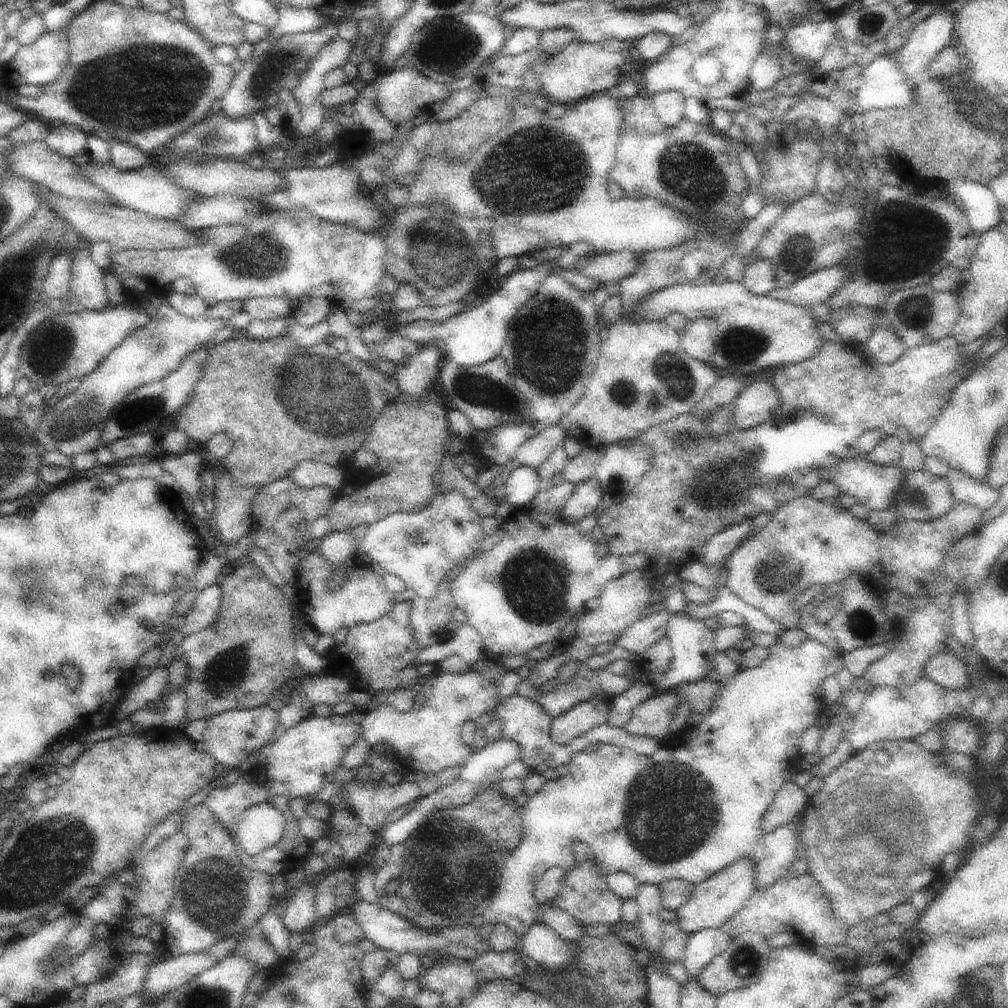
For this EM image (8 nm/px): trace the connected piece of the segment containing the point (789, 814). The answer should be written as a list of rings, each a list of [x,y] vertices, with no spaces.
[[[789,778],[781,786],[781,790],[775,794],[773,804],[765,812],[763,822],[761,822],[761,830],[765,834],[771,834],[775,828],[793,822],[795,816],[799,816],[805,810],[807,800],[809,800],[809,796],[793,782],[793,778]]]

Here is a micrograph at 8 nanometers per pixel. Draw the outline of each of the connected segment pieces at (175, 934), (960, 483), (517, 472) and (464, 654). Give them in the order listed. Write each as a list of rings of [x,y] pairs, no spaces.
[[[197,804],[189,808],[189,812],[183,816],[183,822],[181,822],[181,834],[187,834],[189,850],[185,854],[185,860],[179,872],[175,874],[175,900],[171,910],[163,918],[167,928],[165,928],[165,938],[161,940],[169,948],[173,958],[207,952],[219,940],[235,938],[241,932],[251,928],[257,930],[257,922],[265,916],[265,912],[271,906],[271,876],[261,874],[257,870],[249,870],[239,860],[235,852],[233,834],[205,804]]]
[[[949,470],[945,474],[945,478],[951,486],[951,494],[953,494],[955,502],[965,502],[965,504],[977,506],[981,510],[995,508],[999,492],[993,490],[989,484],[979,484],[977,480],[973,480],[969,474],[965,474],[961,470]]]
[[[515,466],[505,480],[505,502],[509,502],[515,510],[531,508],[531,500],[543,488],[537,470],[529,466]]]
[[[459,624],[459,626],[453,626],[453,640],[451,642],[447,640],[447,644],[443,644],[443,652],[457,654],[465,662],[475,664],[477,660],[485,658],[487,648],[475,628],[471,628],[469,624],[463,624],[463,626]]]

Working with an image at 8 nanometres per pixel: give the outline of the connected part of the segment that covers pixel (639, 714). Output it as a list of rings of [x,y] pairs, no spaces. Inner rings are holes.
[[[665,692],[659,696],[653,696],[639,704],[629,722],[625,724],[625,730],[633,736],[645,736],[645,738],[663,738],[671,722],[675,720],[675,714],[679,710],[679,698],[675,692]]]

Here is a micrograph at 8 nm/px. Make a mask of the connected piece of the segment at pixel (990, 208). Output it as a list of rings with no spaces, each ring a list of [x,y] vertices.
[[[959,176],[951,180],[951,184],[947,186],[947,192],[955,200],[959,200],[977,236],[983,236],[985,232],[989,232],[1001,222],[999,202],[993,196],[993,192],[981,182],[973,182],[973,180],[967,180],[965,176]]]

